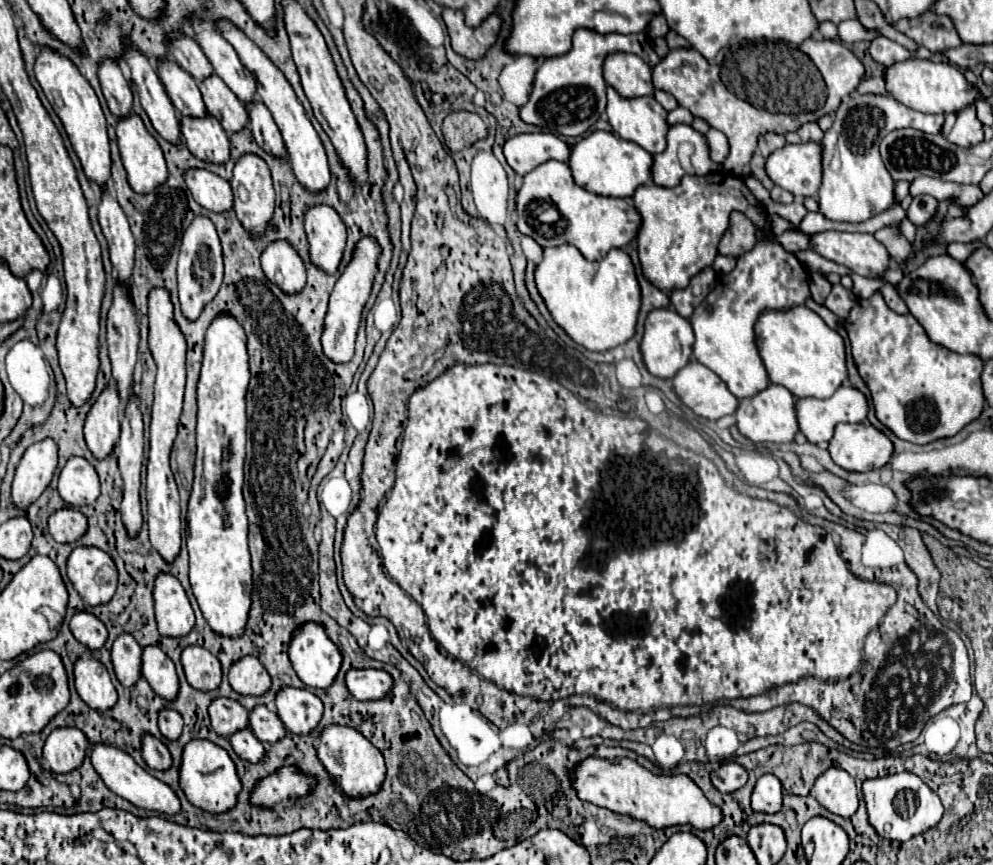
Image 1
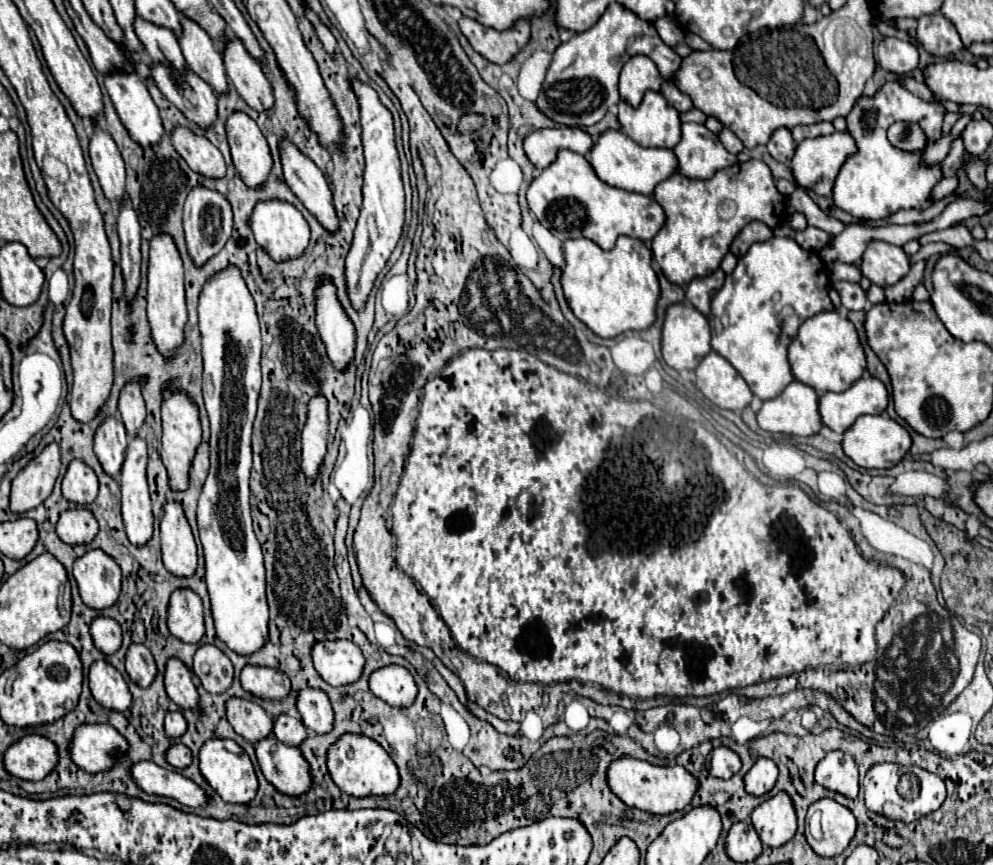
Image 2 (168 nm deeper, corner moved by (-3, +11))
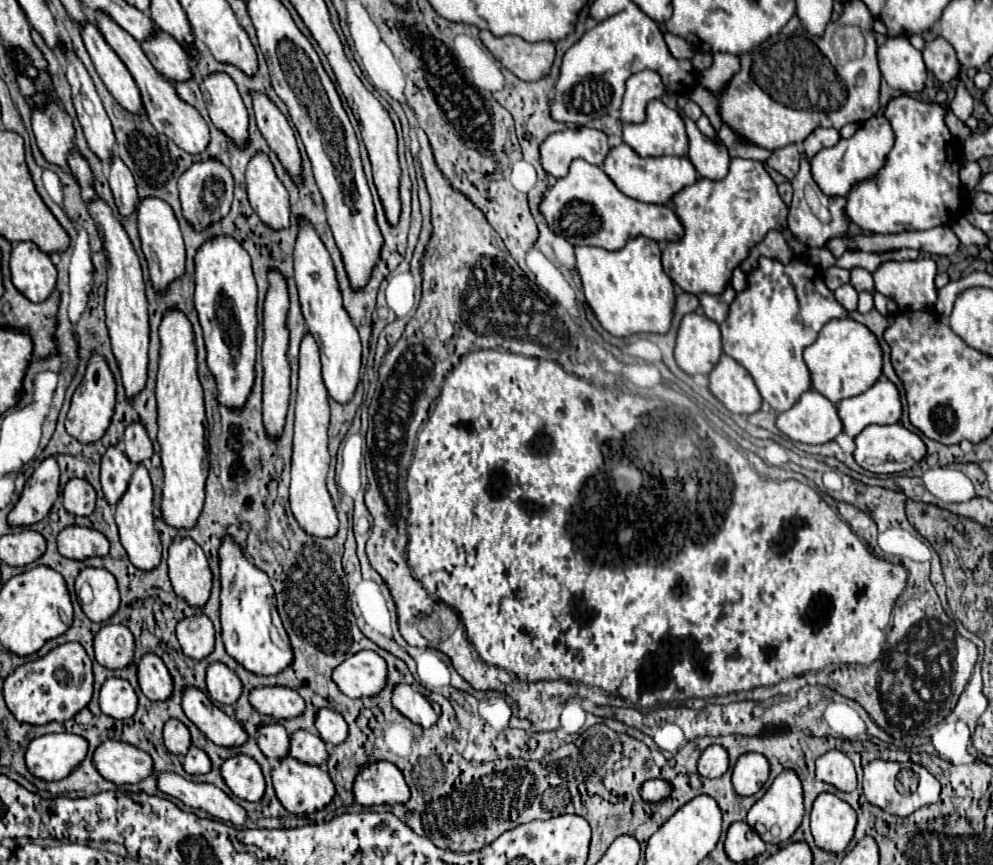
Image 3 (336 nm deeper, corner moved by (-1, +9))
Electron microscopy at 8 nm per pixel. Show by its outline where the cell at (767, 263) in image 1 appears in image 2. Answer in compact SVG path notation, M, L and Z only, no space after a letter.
M771 237L763 243L753 243L749 251L737 261L733 273L725 277L723 287L711 299L711 311L707 315L711 327L711 349L725 357L741 373L753 395L759 399L773 399L785 389L785 385L793 381L787 361L789 337L797 333L799 325L807 317L813 317L825 309L833 309L827 291L829 275L817 253L801 249L789 237Z

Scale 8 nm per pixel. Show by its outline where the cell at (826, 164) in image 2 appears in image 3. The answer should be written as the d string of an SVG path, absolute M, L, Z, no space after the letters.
M881 113L871 117L859 127L859 131L851 139L841 139L835 147L823 149L811 159L811 173L815 183L829 197L847 195L847 191L851 191L855 183L861 183L863 179L873 179L877 175L879 167L883 167L883 163L887 161L893 141L895 141L895 131L891 123Z

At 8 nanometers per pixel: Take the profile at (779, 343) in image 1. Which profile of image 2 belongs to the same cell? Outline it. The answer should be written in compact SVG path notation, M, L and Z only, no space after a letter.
M825 311L817 313L803 321L797 335L791 337L789 343L789 365L793 369L793 377L817 393L825 391L843 391L851 387L865 371L865 353L859 343L857 331L853 323L847 319L845 311Z

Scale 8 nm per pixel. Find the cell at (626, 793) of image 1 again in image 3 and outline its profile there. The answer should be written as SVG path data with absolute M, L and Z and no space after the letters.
M651 779L651 781L645 781L643 787L641 787L641 797L645 801L661 801L669 795L671 787L667 781L663 779Z

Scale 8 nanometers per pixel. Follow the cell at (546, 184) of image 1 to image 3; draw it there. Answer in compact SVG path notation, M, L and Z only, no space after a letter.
M583 159L571 163L569 175L545 191L541 213L549 227L571 245L595 245L619 251L633 237L649 237L657 243L671 243L683 237L683 225L671 205L647 205L621 193L607 173Z

